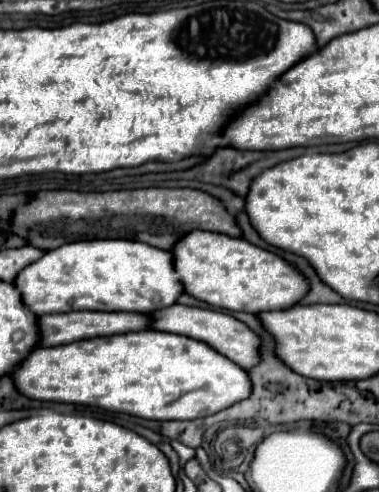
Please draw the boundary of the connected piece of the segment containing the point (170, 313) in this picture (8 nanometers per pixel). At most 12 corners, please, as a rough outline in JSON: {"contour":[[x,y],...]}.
{"contour":[[171,305],[151,329],[199,339],[233,363],[255,367],[261,337],[211,309]]}

